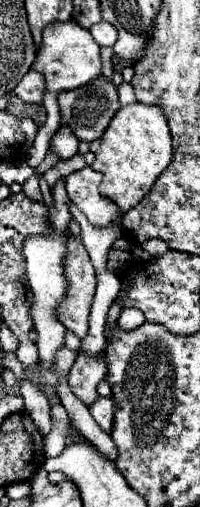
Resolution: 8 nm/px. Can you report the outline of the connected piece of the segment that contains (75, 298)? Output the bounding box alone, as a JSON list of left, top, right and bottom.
[58,239,96,339]

